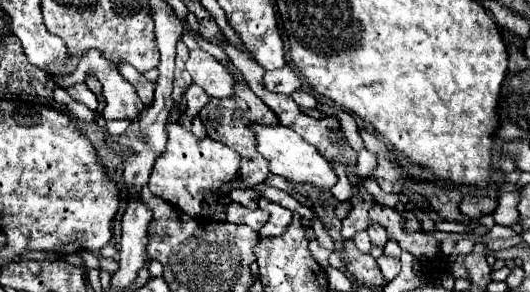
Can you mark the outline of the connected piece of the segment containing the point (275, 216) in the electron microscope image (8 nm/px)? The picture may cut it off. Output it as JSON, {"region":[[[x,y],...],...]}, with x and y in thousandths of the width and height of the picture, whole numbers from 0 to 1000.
{"region":[[[500,675],[489,682],[489,709],[508,723],[508,757],[489,784],[489,805],[530,805],[545,777],[549,723],[534,716],[526,695],[515,695]]]}

